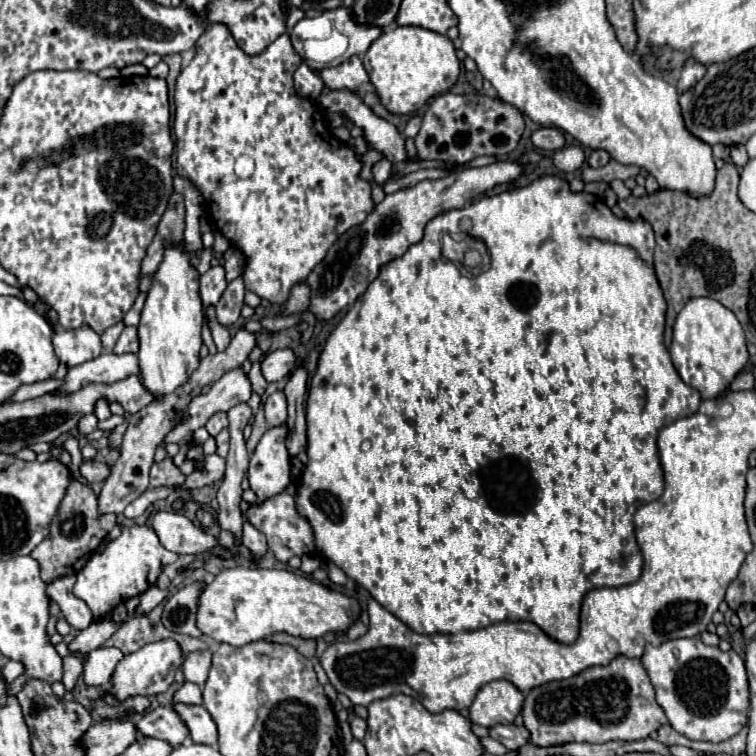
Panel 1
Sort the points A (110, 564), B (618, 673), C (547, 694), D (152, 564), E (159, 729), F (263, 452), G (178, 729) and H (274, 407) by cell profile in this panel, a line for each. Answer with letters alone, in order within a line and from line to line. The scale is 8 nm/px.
A D
B C
E G
F
H

